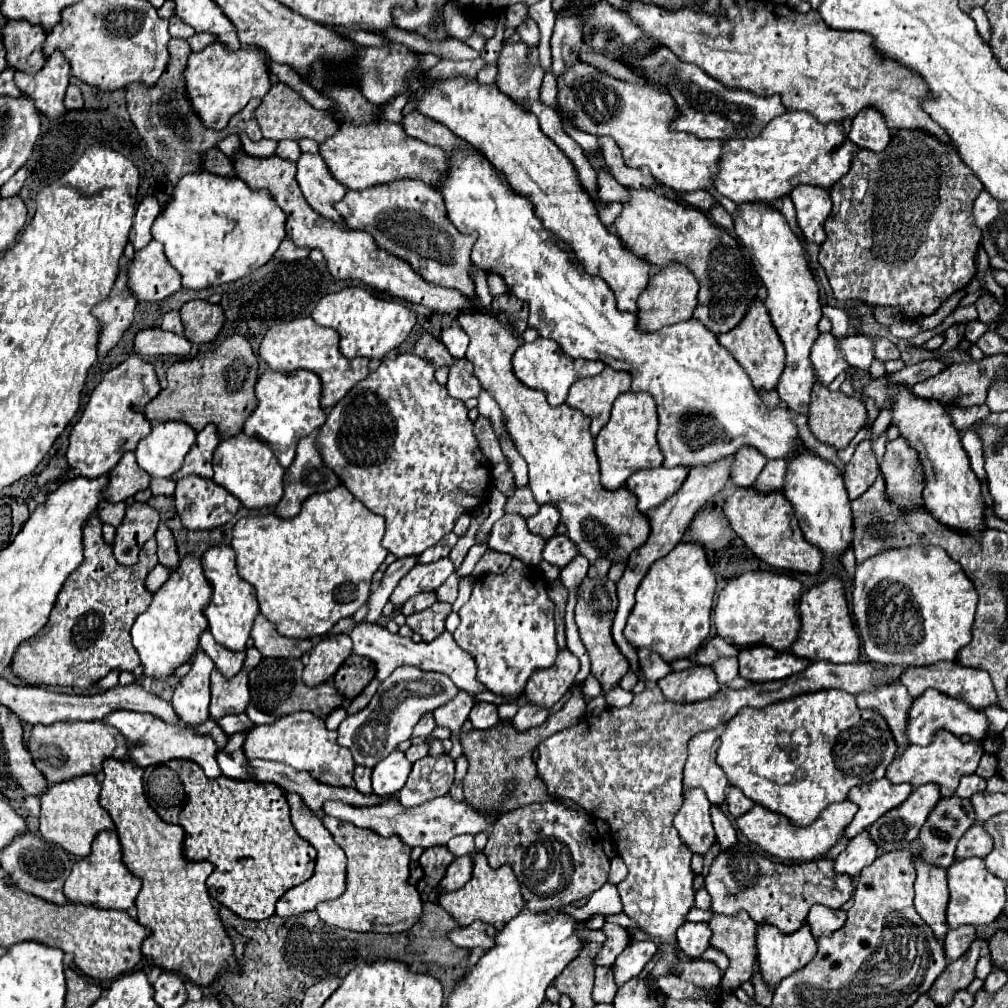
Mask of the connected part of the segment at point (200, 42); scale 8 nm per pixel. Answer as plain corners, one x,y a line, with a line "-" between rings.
194,34
194,36
188,38
186,42
190,44
192,52
200,52
200,50
204,50
208,44
216,42
216,36
212,36
212,34

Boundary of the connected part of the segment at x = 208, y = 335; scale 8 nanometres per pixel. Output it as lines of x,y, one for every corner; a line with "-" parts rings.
204,300
186,302
180,310
184,322
184,334
190,342
206,344
218,338
218,332
224,324
224,312
218,304
210,304

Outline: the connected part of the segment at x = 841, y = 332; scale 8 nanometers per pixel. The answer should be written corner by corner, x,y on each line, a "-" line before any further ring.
823,306
822,314
830,320
832,324
831,333
834,336
845,337
851,335
848,326
847,315
842,309
830,306

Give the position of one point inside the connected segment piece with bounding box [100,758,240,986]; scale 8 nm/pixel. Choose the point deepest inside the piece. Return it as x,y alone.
187,937

